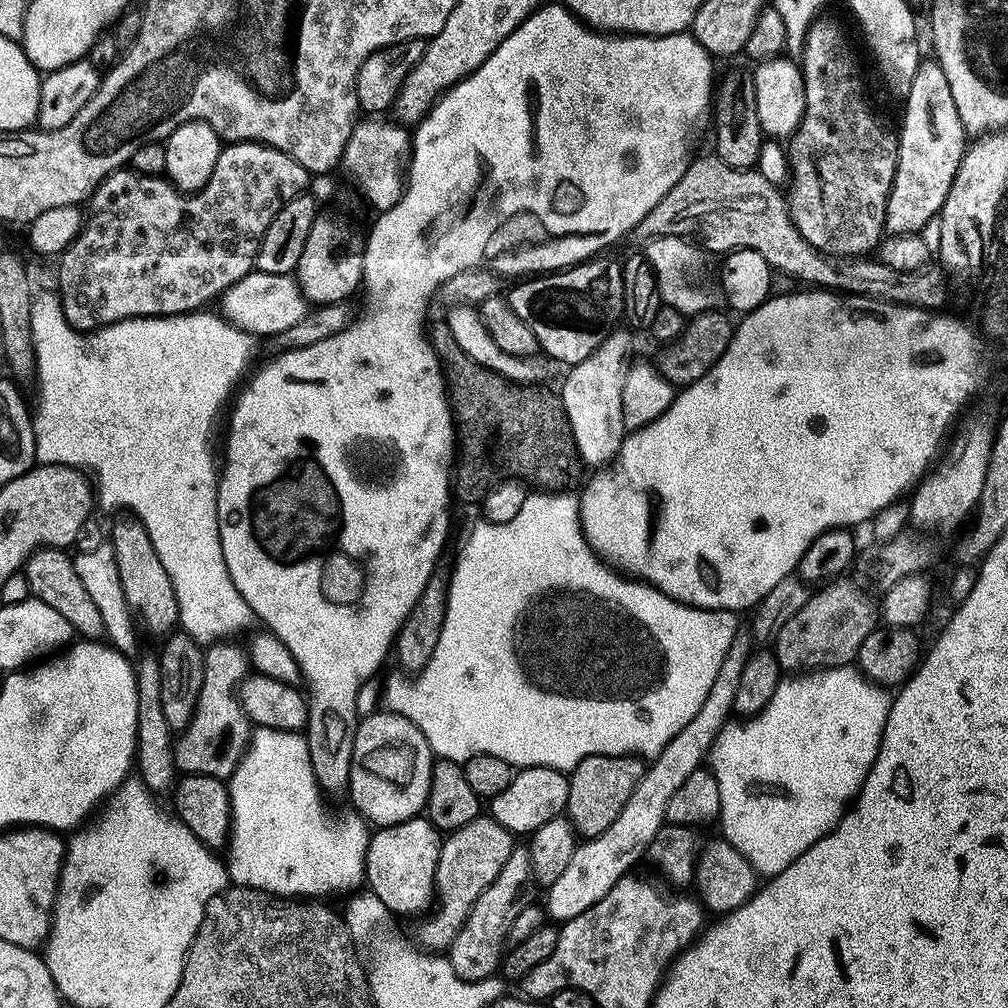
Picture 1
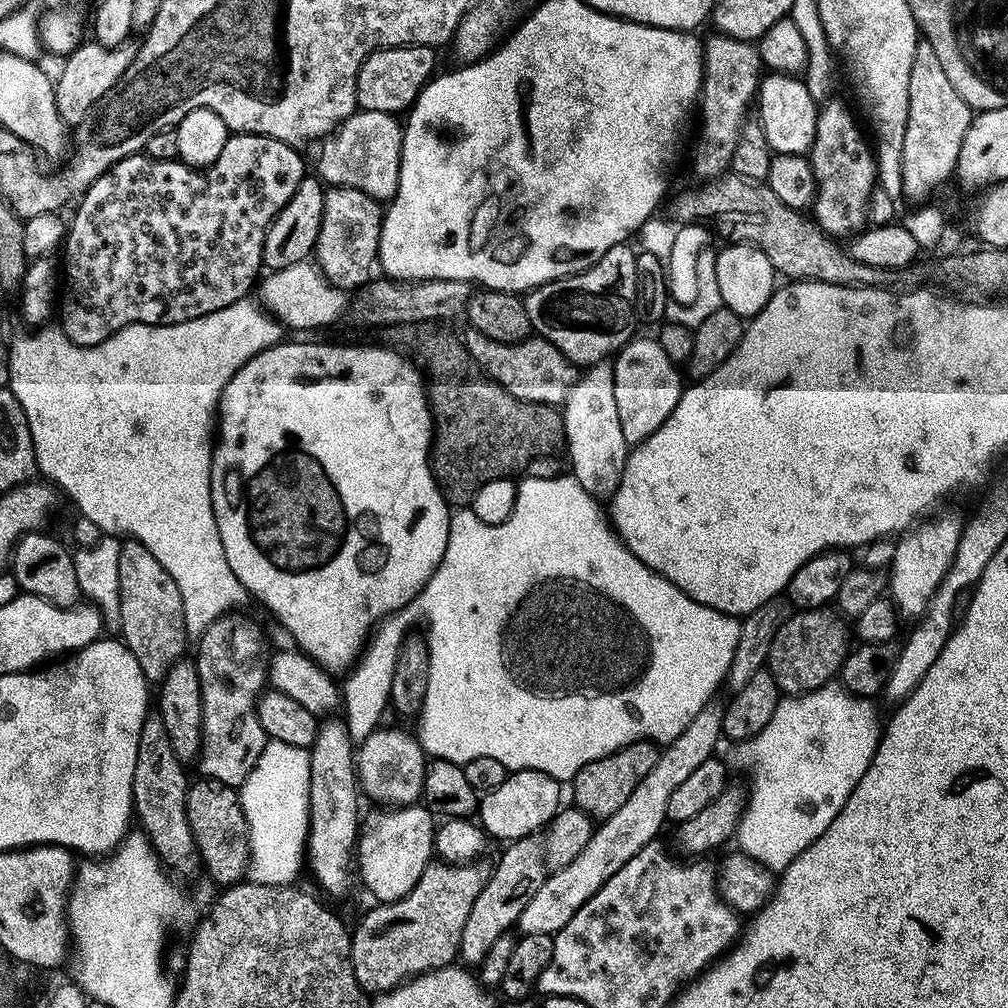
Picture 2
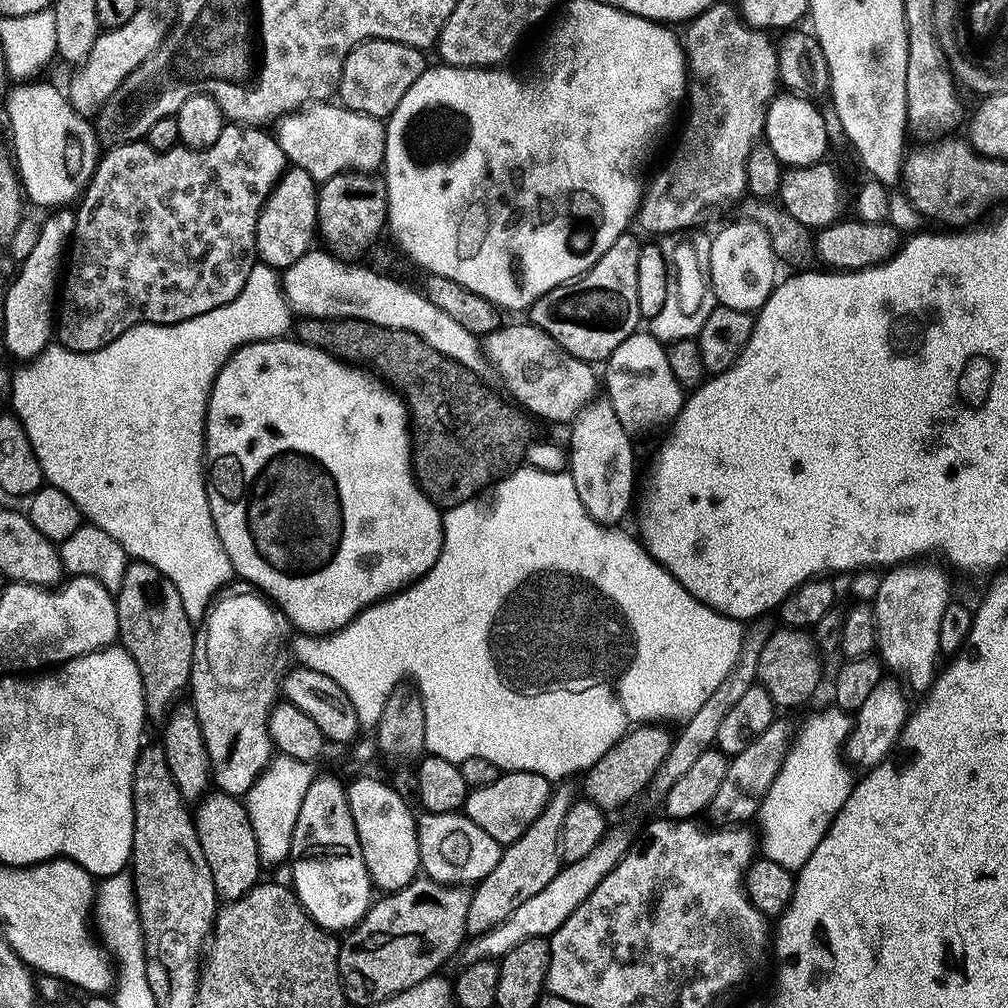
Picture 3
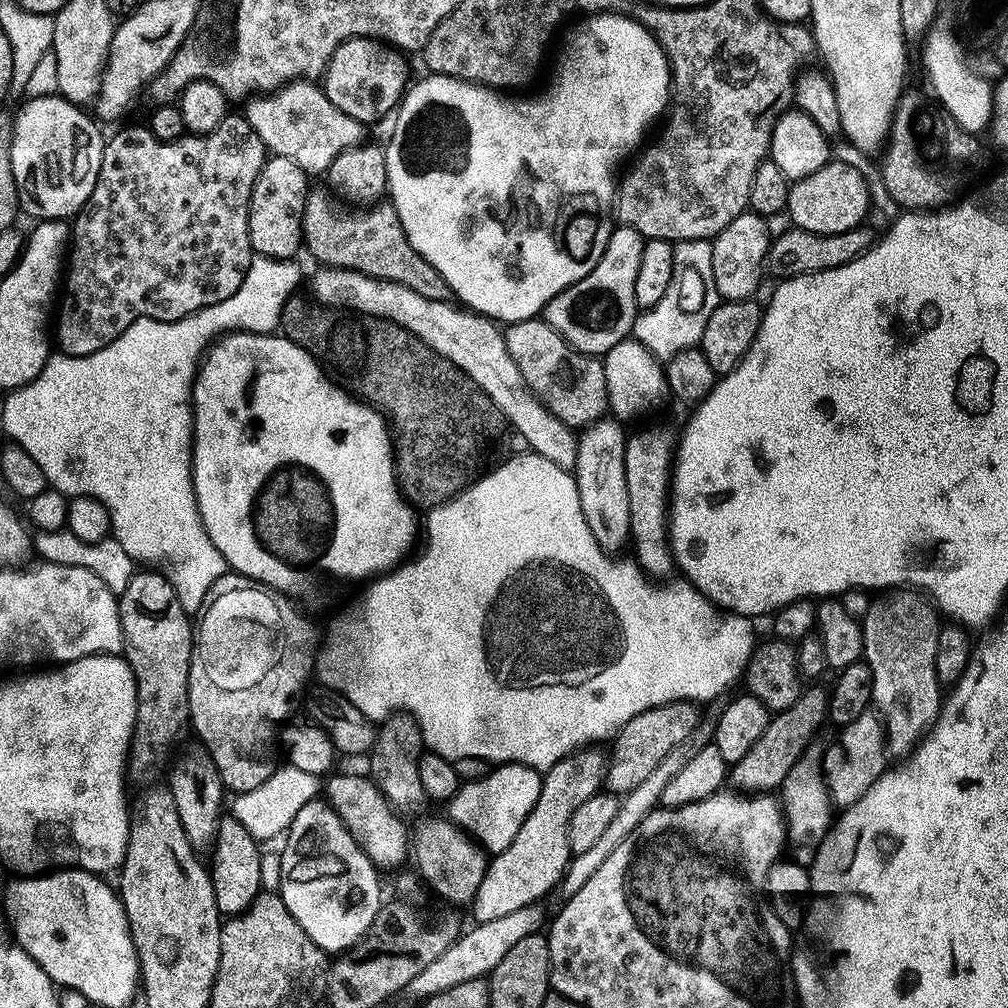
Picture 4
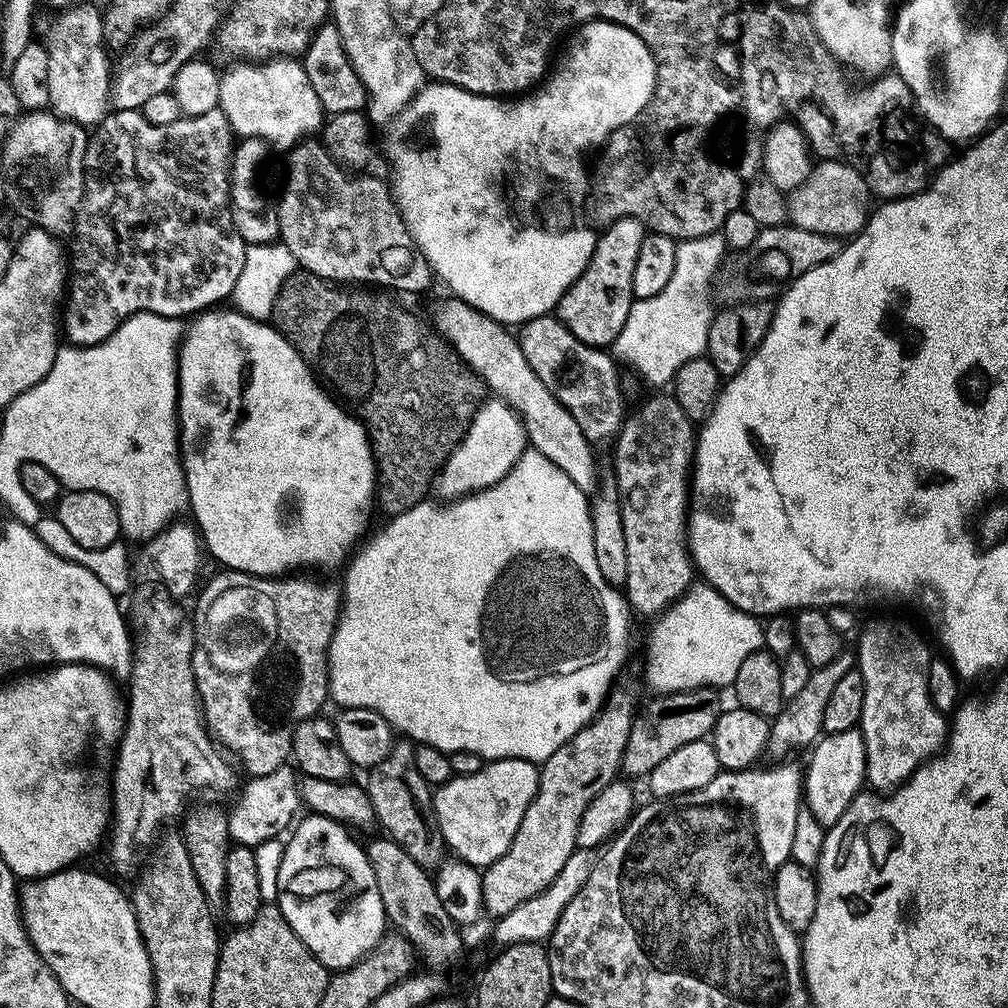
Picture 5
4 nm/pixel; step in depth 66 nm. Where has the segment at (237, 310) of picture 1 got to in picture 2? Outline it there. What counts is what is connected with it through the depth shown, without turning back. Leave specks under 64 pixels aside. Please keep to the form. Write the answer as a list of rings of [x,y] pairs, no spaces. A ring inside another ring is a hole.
[[[308,260],[298,262],[294,266],[277,268],[269,271],[267,275],[268,277],[261,284],[259,281],[258,300],[285,329],[322,328],[339,316],[341,318],[349,305],[349,297],[345,289],[335,288],[319,267]]]

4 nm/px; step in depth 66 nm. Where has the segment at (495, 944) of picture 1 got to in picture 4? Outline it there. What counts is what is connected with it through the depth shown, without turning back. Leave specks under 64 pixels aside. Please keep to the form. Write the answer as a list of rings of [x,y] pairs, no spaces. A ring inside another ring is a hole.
[[[589,746],[572,752],[543,773],[538,802],[534,802],[534,810],[526,814],[522,830],[514,834],[514,842],[510,842],[506,850],[495,853],[488,860],[485,877],[470,903],[476,924],[494,922],[498,918],[506,918],[506,914],[514,914],[514,910],[531,908],[540,902],[536,900],[542,899],[555,884],[557,887],[563,881],[572,856],[568,837],[570,818],[574,818],[574,810],[578,810],[586,798],[601,791],[604,782],[606,756],[600,750]]]

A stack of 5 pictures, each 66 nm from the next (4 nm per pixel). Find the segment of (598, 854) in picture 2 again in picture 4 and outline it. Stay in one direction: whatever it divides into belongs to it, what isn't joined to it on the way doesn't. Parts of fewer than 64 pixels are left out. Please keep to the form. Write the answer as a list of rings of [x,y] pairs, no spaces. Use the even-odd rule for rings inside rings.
[[[533,906],[514,910],[514,914],[506,914],[506,918],[476,924],[469,932],[467,929],[456,937],[456,941],[449,948],[442,950],[442,954],[438,958],[434,958],[434,962],[430,962],[430,966],[426,966],[426,970],[422,970],[422,974],[418,974],[418,978],[414,978],[414,982],[410,982],[410,986],[406,989],[406,996],[417,1002],[423,1002],[442,990],[450,990],[450,986],[470,982],[470,978],[482,980],[491,976],[494,966],[498,966],[498,962],[502,962],[502,954],[506,954],[506,950],[510,950],[510,946],[515,946],[520,939],[526,938],[541,927],[538,909],[539,907]]]

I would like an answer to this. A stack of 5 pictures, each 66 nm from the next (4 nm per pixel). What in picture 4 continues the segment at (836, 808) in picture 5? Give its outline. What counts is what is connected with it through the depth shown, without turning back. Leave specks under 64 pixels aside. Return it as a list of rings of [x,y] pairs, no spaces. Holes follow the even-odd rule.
[[[873,711],[863,712],[853,722],[843,725],[839,731],[840,747],[832,746],[820,760],[821,771],[828,788],[831,803],[838,808],[853,805],[886,770],[887,747],[884,743],[884,726]]]

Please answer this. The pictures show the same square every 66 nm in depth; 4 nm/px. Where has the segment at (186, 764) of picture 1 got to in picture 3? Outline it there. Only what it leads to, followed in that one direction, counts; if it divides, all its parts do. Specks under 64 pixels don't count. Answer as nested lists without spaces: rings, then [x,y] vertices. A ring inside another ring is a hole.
[[[252,590],[247,591],[240,592],[237,596],[221,595],[209,607],[208,614],[202,621],[204,629],[196,632],[190,681],[190,703],[198,714],[202,738],[206,738],[206,750],[210,754],[212,767],[212,784],[219,791],[241,798],[247,797],[254,782],[268,767],[268,762],[274,755],[274,745],[268,733],[268,719],[281,695],[284,673],[290,667],[288,619],[281,609],[263,595]]]

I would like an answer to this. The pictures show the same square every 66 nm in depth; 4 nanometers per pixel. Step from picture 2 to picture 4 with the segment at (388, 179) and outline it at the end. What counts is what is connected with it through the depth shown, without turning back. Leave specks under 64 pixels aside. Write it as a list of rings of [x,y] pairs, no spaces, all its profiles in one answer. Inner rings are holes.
[[[294,80],[271,94],[249,99],[247,104],[246,119],[258,138],[262,138],[265,149],[298,162],[298,166],[309,174],[327,173],[328,167],[340,154],[348,148],[357,147],[365,139],[365,125],[350,118],[350,114],[342,114],[342,110],[326,98],[323,87],[316,82]]]

